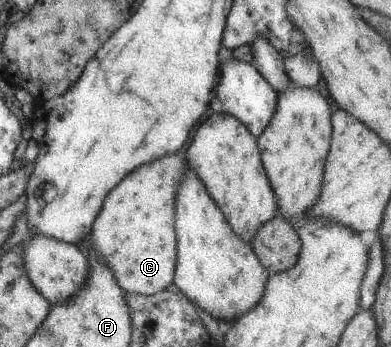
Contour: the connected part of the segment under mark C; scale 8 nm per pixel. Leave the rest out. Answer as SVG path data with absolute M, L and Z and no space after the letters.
M166 154L130 170L104 196L88 241L125 293L149 296L173 283L175 191L186 169L184 158Z

